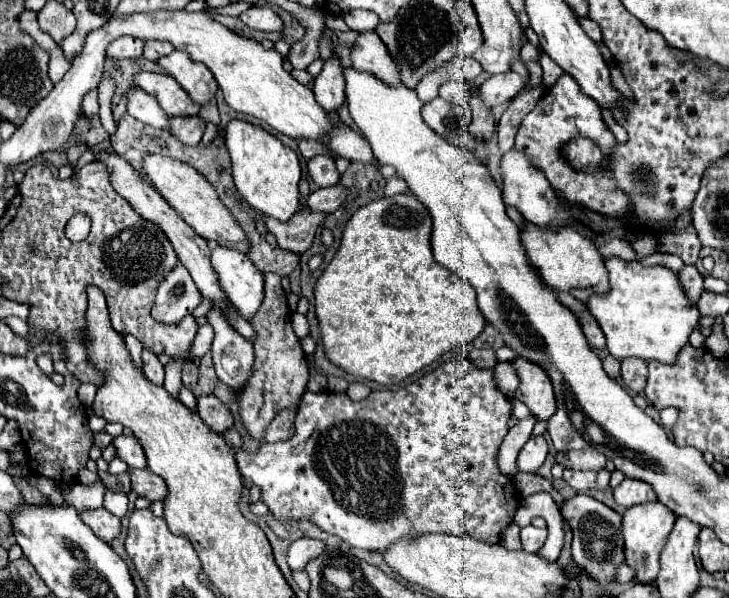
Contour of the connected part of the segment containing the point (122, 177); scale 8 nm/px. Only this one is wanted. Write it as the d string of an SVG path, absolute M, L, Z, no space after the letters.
M98 152L98 156L100 156L98 160L106 166L106 170L108 170L108 174L110 174L110 184L112 184L112 188L114 188L120 196L124 196L124 200L128 200L130 206L132 206L144 220L150 220L152 224L156 224L156 226L166 234L166 238L170 240L170 244L172 244L172 248L174 248L174 252L176 252L176 256L178 256L178 262L186 264L192 280L194 280L194 284L198 286L198 290L202 292L202 296L204 296L206 300L210 300L212 306L220 308L220 310L226 314L226 306L228 306L230 302L226 300L224 292L222 292L220 286L218 286L218 280L214 278L216 274L212 272L212 266L210 266L210 250L208 250L208 246L206 246L206 240L204 240L202 236L198 236L198 234L168 206L168 202L146 182L146 178L144 178L140 172L134 172L134 168L130 168L130 164L126 164L126 160L122 160L122 156L112 154L112 152Z

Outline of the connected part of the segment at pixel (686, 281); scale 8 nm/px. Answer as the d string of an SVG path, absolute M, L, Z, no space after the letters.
M684 266L680 272L678 272L678 280L686 292L686 298L698 302L702 290L704 290L704 282L702 282L702 276L700 272L696 270L696 266Z

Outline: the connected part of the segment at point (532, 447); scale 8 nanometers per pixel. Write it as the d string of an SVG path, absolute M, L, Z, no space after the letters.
M532 436L526 446L520 450L518 456L518 470L520 472L538 472L538 468L544 464L548 454L548 444L542 436Z

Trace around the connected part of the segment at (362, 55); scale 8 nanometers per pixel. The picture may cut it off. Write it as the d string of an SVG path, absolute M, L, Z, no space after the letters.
M360 32L356 42L352 44L352 66L362 70L362 72L370 72L376 78L380 78L386 84L398 86L400 84L400 76L398 76L398 68L392 62L390 54L386 52L386 46L382 44L382 40L376 36L376 32Z

